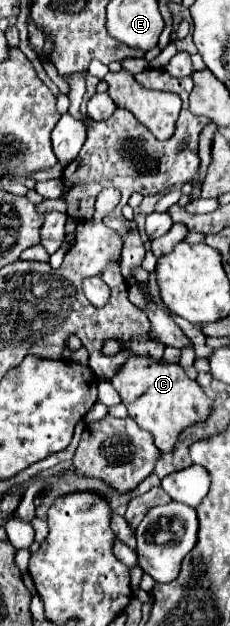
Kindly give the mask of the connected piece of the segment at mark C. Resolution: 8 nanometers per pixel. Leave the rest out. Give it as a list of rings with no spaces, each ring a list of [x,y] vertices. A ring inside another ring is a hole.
[[[129,358],[129,362],[125,362],[125,366],[121,366],[109,382],[119,392],[129,416],[141,430],[151,432],[155,446],[163,452],[173,450],[177,434],[183,428],[205,420],[213,404],[211,396],[195,380],[191,380],[179,364],[169,364],[165,360],[153,362],[153,358]]]

